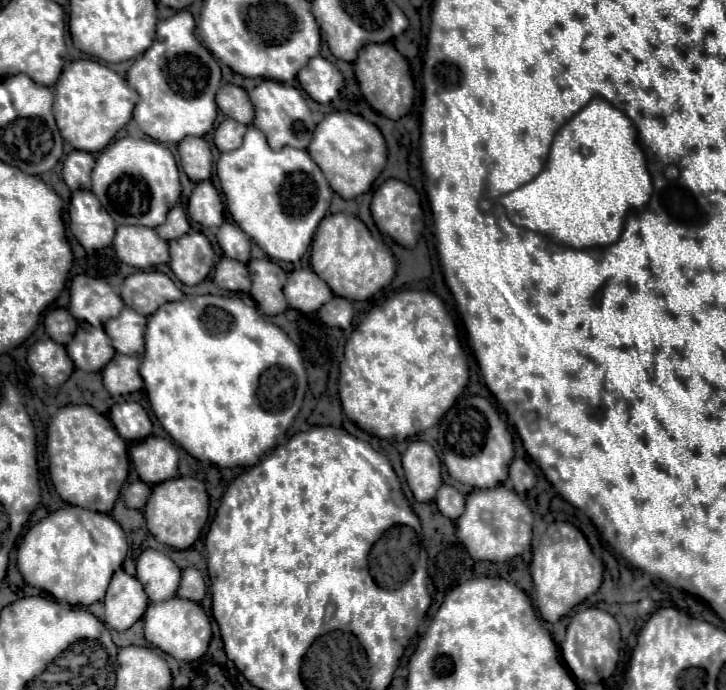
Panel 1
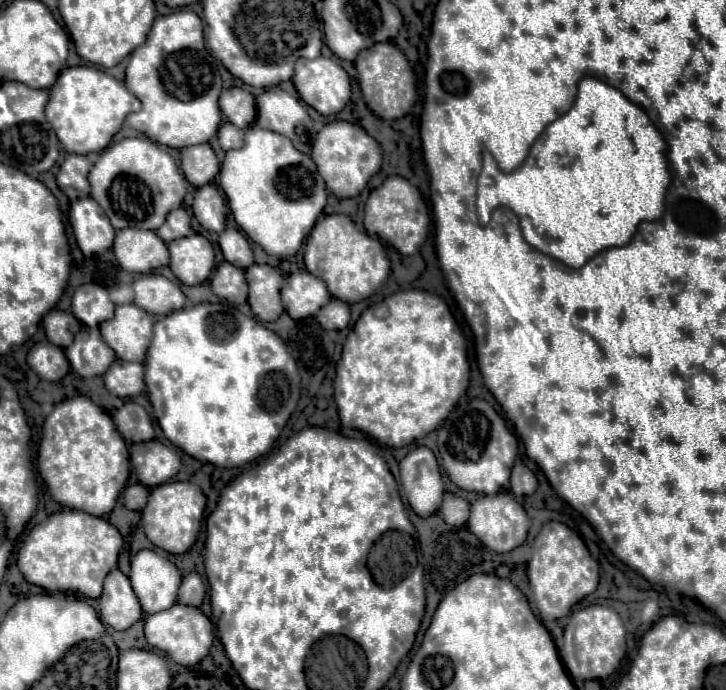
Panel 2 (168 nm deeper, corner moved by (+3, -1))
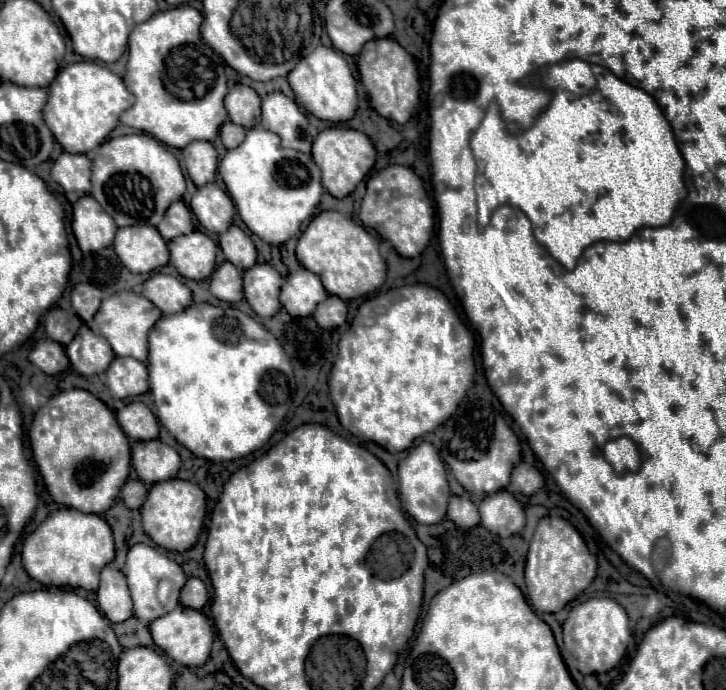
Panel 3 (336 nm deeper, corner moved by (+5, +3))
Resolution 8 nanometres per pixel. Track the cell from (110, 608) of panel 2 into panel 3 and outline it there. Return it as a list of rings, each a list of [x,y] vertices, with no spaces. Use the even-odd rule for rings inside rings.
[[[107,565],[101,571],[97,603],[111,623],[121,623],[133,615],[133,601],[129,595],[129,587],[125,575],[119,569]]]

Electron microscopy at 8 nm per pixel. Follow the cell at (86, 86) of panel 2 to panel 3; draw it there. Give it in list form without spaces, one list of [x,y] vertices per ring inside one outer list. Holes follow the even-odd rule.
[[[79,61],[63,67],[49,85],[45,121],[67,153],[87,153],[105,141],[105,137],[117,127],[119,115],[133,103],[135,97],[119,75],[99,63]]]

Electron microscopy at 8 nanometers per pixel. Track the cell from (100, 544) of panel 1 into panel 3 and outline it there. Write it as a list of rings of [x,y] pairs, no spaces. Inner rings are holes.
[[[59,509],[51,513],[23,543],[23,567],[35,581],[51,587],[73,587],[95,591],[101,569],[113,561],[113,533],[107,521],[97,514],[79,513],[77,509]]]

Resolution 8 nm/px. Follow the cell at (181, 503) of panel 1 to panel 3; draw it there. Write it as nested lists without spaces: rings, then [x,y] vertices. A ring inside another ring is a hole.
[[[183,479],[161,481],[159,485],[153,485],[149,489],[147,501],[141,507],[143,529],[157,545],[169,551],[187,551],[195,545],[205,519],[203,515],[195,513],[205,513],[205,493],[199,485]]]

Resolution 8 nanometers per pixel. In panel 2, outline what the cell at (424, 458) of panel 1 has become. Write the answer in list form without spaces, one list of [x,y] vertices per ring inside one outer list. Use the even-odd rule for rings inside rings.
[[[415,447],[401,463],[401,495],[409,501],[411,509],[427,517],[435,513],[443,497],[443,481],[437,459],[429,447]]]

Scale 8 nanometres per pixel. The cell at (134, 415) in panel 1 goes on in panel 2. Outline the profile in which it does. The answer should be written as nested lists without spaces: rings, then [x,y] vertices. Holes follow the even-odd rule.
[[[127,401],[121,409],[117,409],[113,421],[127,443],[141,443],[153,439],[153,425],[147,411],[133,401]]]

